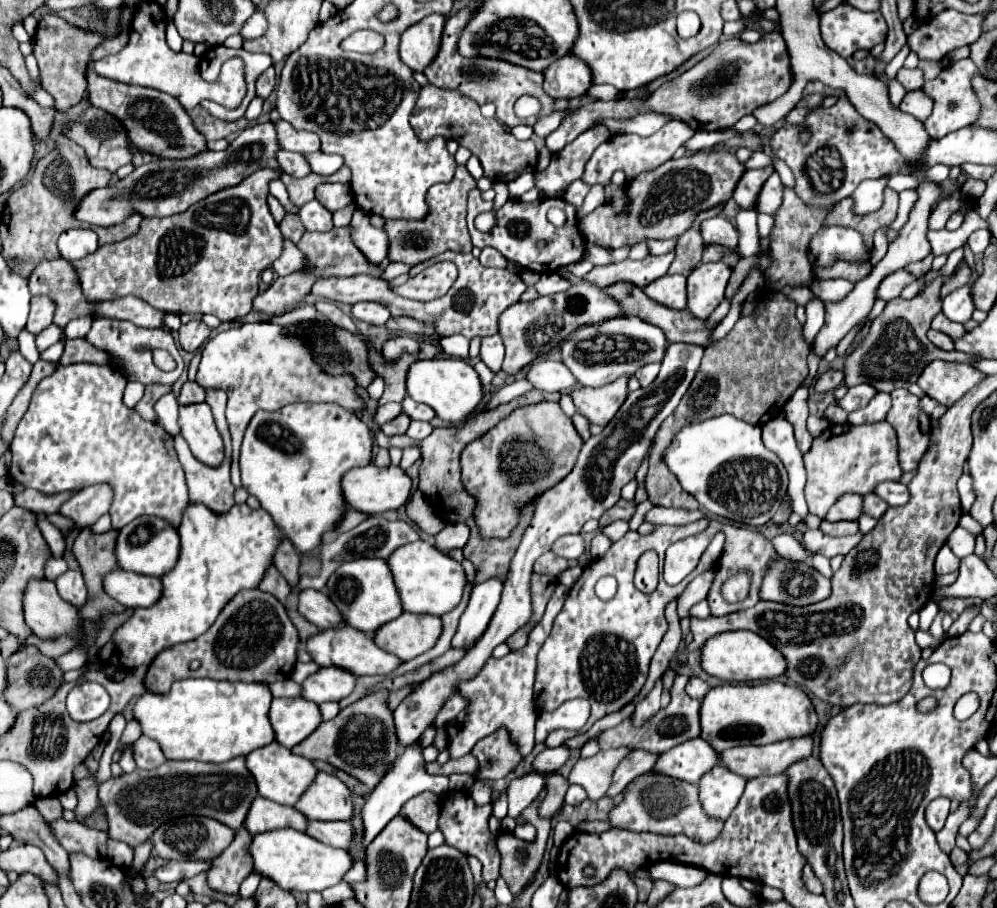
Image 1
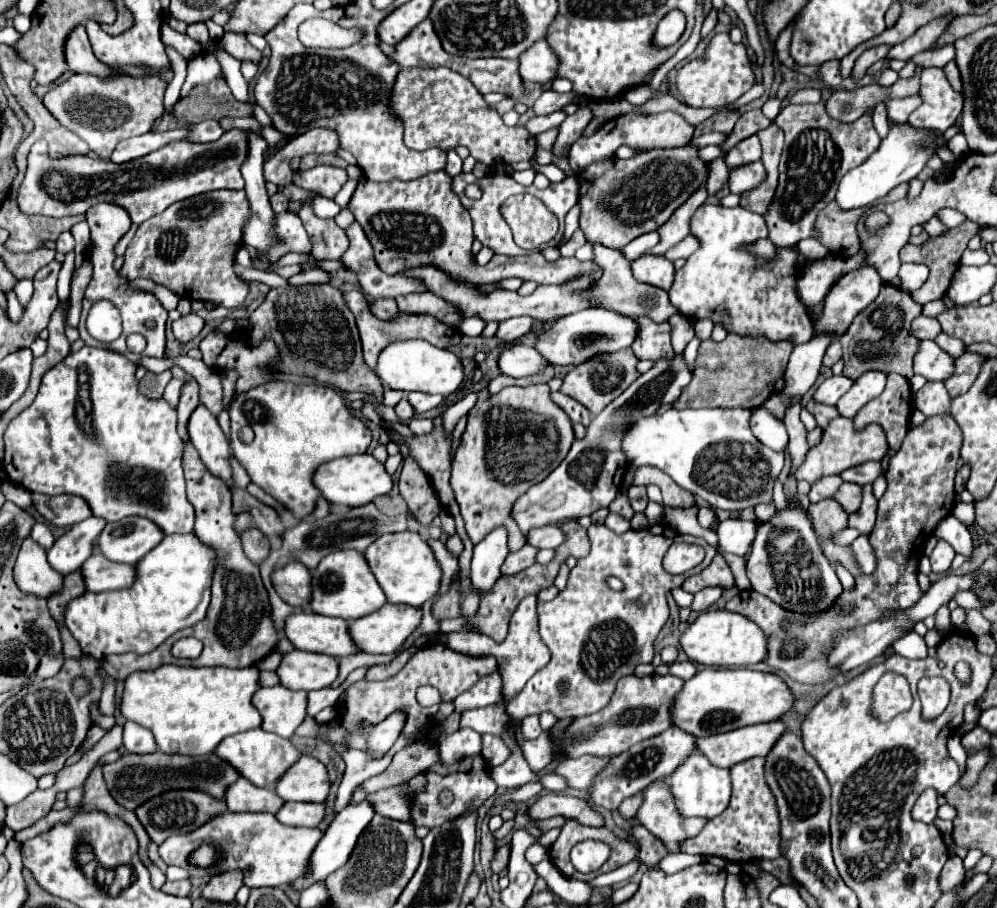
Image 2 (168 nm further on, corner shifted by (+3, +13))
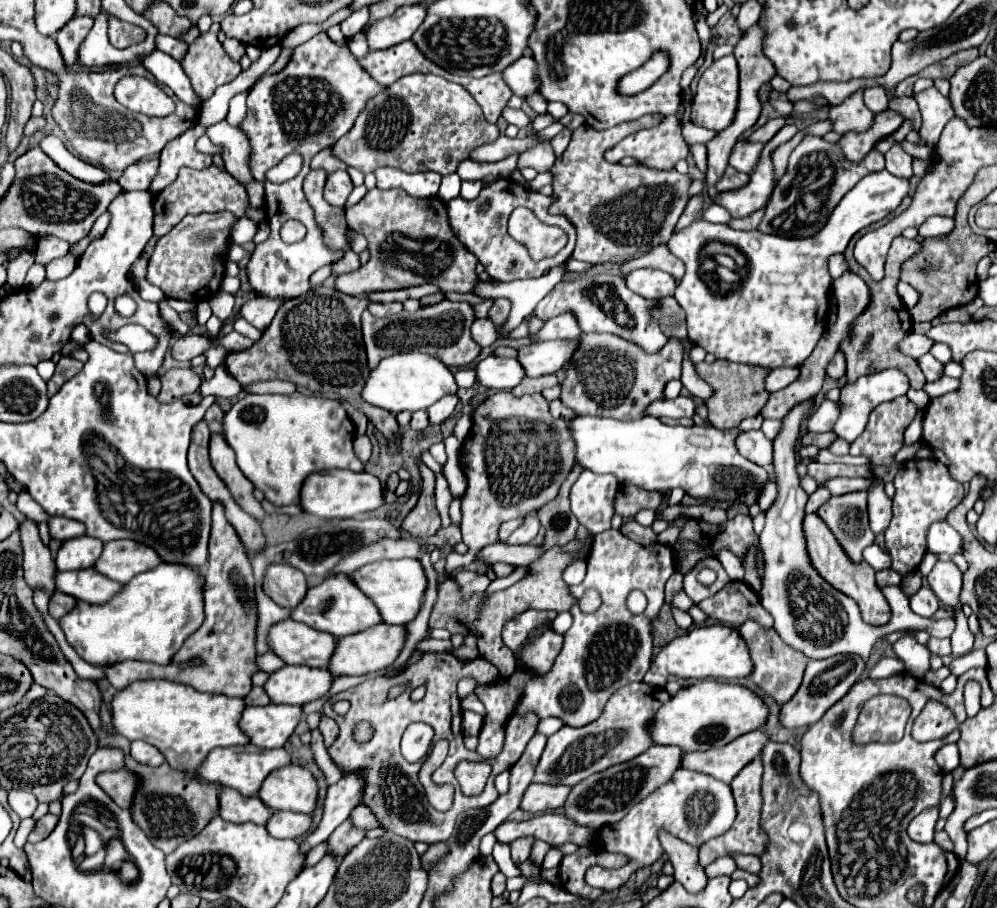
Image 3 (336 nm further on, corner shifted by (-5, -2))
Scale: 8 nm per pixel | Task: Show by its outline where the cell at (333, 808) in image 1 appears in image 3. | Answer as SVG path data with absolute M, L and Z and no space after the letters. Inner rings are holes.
M289 764L265 780L259 798L273 810L311 814L317 808L319 786L309 770Z

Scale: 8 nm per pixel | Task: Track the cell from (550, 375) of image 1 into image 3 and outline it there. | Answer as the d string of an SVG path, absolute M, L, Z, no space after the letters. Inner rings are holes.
M487 356L477 366L477 380L491 390L511 390L525 378L525 368L515 358Z

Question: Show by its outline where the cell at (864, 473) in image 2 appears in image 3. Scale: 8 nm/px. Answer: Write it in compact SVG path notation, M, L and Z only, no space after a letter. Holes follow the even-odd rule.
M833 478L825 482L825 488L829 488L833 496L841 496L841 494L859 492L859 490L867 492L873 484L875 480L867 480L867 478Z

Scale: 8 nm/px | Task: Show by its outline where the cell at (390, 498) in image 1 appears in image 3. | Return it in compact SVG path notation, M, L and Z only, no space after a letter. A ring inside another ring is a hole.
M323 470L315 472L305 480L301 488L301 508L307 514L315 514L321 518L355 518L357 514L377 510L385 504L383 486L377 476L367 472L351 472L351 470Z

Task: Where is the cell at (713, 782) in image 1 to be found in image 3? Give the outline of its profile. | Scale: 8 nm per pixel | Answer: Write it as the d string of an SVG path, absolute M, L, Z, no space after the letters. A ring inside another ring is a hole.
M679 768L679 772L673 774L671 782L663 784L645 800L635 804L623 820L619 820L617 824L603 826L599 830L597 843L601 851L623 854L629 858L629 862L615 870L609 870L603 866L591 866L585 874L585 882L589 886L603 888L603 890L615 890L623 886L637 868L653 864L663 854L663 848L657 838L657 832L661 828L689 842L691 846L701 846L707 840L725 834L733 822L735 822L735 800L731 794L731 786L727 786L725 782L719 782L709 774Z

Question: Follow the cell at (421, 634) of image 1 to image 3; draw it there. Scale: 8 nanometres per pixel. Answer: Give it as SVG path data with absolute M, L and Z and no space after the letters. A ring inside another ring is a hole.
M377 624L369 630L351 634L351 636L343 636L339 638L337 650L331 658L329 670L331 674L347 674L347 676L361 676L361 674L371 674L371 672L379 672L389 668L401 654L403 646L407 642L407 628L405 626L393 626L393 624Z

